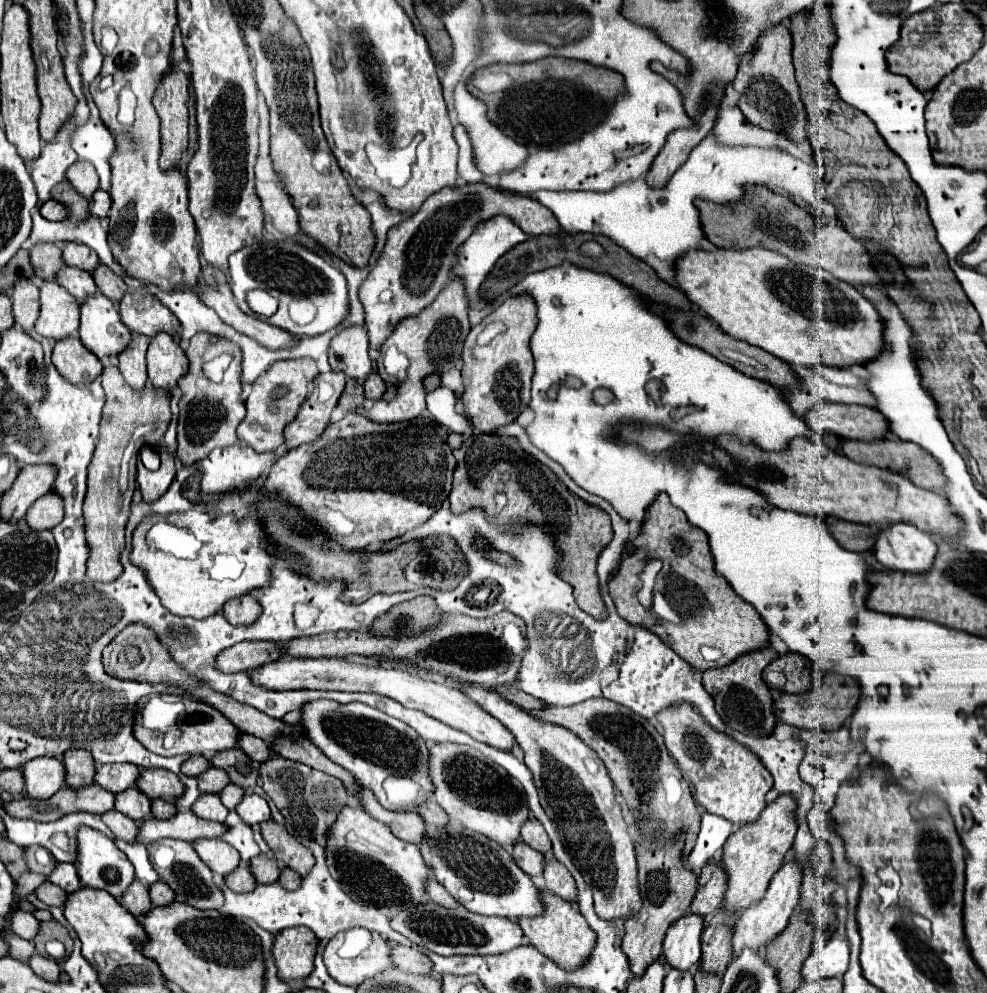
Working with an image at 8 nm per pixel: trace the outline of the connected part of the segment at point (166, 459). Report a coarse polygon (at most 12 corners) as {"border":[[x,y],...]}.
{"border":[[161,450],[157,472],[137,462],[137,484],[147,504],[175,478],[175,458]]}

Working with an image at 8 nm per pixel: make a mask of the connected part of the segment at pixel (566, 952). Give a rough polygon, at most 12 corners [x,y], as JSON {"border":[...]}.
{"border":[[543,892],[547,910],[521,918],[531,946],[579,970],[595,932],[567,900]]}

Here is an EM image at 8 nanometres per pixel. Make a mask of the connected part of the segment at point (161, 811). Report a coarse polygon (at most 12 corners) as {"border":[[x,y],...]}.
{"border":[[153,800],[151,812],[159,820],[169,820],[177,812],[175,804]]}

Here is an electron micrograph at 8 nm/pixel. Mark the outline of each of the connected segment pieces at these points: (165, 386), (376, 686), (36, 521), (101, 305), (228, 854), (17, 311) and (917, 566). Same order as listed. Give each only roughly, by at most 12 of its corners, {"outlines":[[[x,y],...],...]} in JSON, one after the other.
{"outlines":[[[169,334],[147,350],[153,388],[171,396],[187,374],[187,356]],[[281,656],[249,672],[283,690],[375,692],[479,742],[511,732],[451,684],[399,668]],[[41,496],[23,520],[35,530],[51,530],[63,520],[63,498]],[[81,304],[81,342],[97,358],[119,356],[131,330],[115,304]],[[201,838],[199,858],[213,872],[229,876],[239,852],[223,840]],[[29,280],[15,284],[15,322],[31,332],[39,318],[39,288]],[[915,526],[879,532],[873,554],[883,568],[927,572],[937,544]]]}

